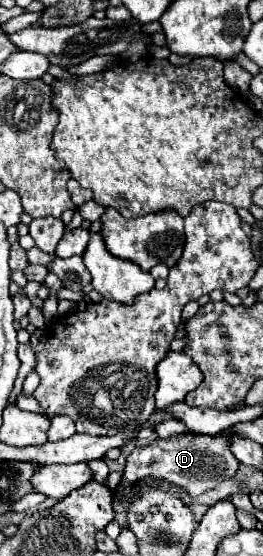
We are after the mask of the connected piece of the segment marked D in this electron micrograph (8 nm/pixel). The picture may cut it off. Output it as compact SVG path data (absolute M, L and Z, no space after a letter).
M185 434L179 438L153 440L143 448L135 448L127 458L125 480L137 482L143 476L161 476L167 478L181 488L185 488L193 496L201 496L203 492L215 488L221 480L235 476L241 464L231 454L231 448L223 436L203 436L203 434Z

